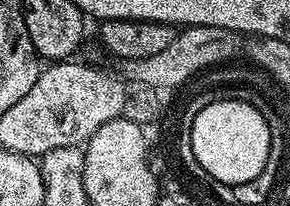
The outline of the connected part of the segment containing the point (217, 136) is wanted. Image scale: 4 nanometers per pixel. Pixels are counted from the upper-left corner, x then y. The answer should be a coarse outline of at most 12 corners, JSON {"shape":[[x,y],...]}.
{"shape":[[242,99],[202,104],[192,159],[232,187],[263,171],[267,119]]}

